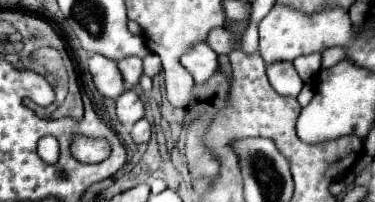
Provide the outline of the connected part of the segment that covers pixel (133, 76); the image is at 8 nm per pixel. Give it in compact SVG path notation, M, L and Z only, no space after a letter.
M138 56L122 58L122 60L118 62L118 68L120 68L120 72L122 72L122 76L124 76L124 82L126 82L128 86L138 84L138 80L140 80L140 76L142 76L142 60L140 60Z

